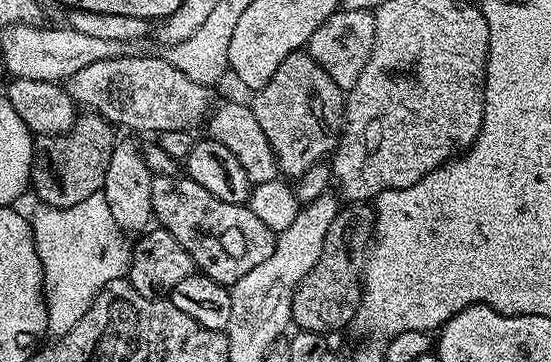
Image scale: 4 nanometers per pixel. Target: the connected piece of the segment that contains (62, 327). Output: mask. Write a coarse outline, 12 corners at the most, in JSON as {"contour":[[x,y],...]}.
{"contour":[[104,193],[31,214],[47,331],[62,338],[130,243]]}

